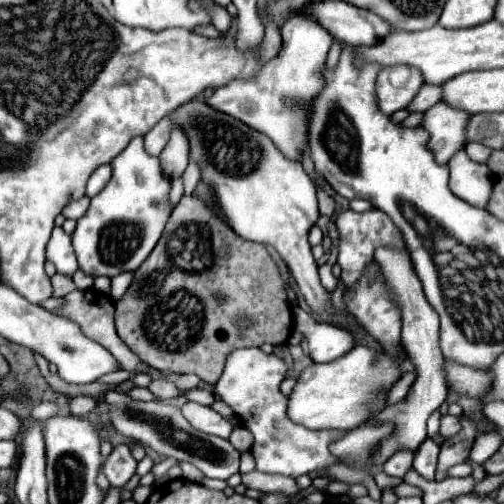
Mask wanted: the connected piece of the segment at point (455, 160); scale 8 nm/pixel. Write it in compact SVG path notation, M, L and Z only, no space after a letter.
M458 149L448 161L450 167L450 189L474 207L486 207L492 197L492 171L488 165L472 161L464 149Z

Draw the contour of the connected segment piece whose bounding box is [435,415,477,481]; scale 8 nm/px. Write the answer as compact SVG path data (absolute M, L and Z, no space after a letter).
M464 415L460 416L462 429L455 436L445 440L440 447L435 481L447 478L447 469L468 459L469 452L477 436L474 425Z

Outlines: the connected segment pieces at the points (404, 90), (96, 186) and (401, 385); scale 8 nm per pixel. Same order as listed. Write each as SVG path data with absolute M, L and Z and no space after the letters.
M384 67L376 79L378 107L384 115L404 109L422 87L422 75L414 67Z
M110 165L98 167L98 169L90 175L90 179L88 179L86 195L88 195L88 197L94 197L98 191L102 191L102 189L106 187L106 183L110 181L110 177L112 177L112 167L110 167Z
M406 373L406 377L404 379L400 379L392 389L390 389L390 393L388 393L388 405L394 405L394 403L398 403L398 401L402 401L404 399L410 389L410 385L414 383L414 377L416 377L416 373Z

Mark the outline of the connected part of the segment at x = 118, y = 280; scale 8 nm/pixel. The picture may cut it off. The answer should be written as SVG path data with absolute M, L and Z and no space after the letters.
M128 271L128 273L120 273L120 275L112 277L112 291L110 291L110 297L118 301L118 299L120 299L120 297L126 293L128 285L132 283L132 277L134 277L134 271Z

